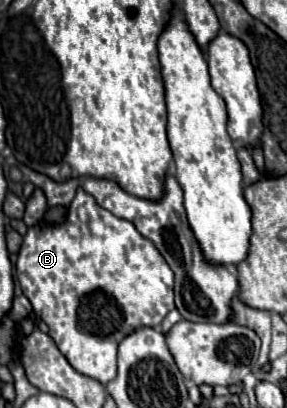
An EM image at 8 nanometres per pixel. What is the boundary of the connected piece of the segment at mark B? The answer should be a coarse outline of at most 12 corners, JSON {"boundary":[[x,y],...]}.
{"boundary":[[78,189],[16,271],[78,373],[174,309],[174,273]]}

